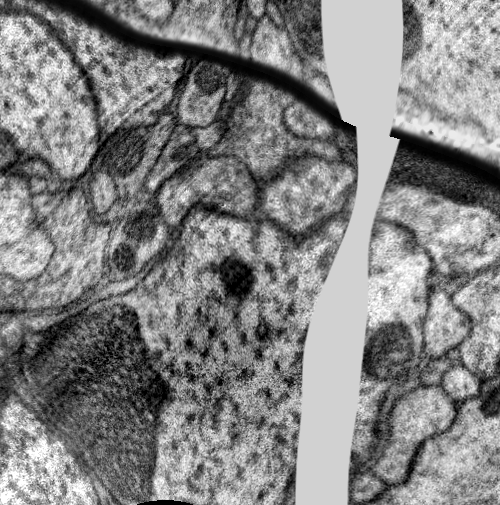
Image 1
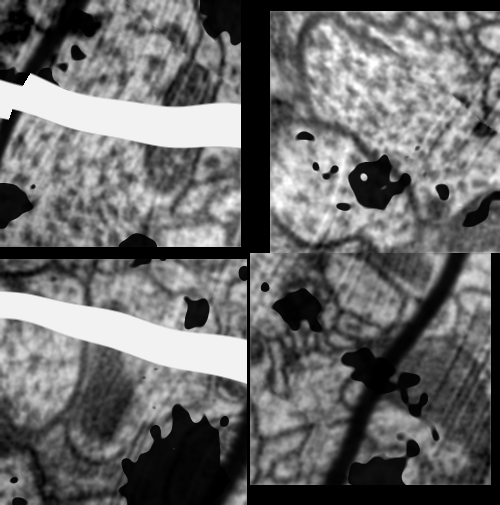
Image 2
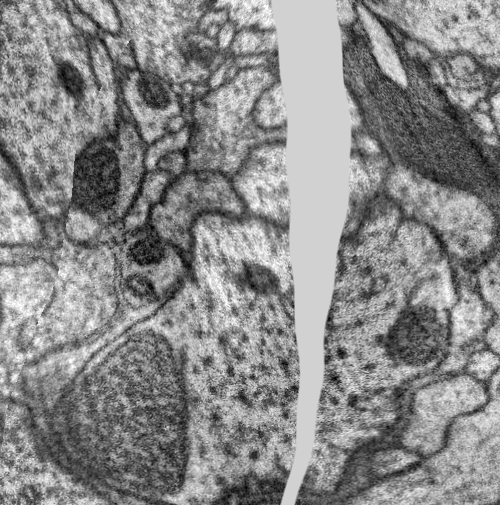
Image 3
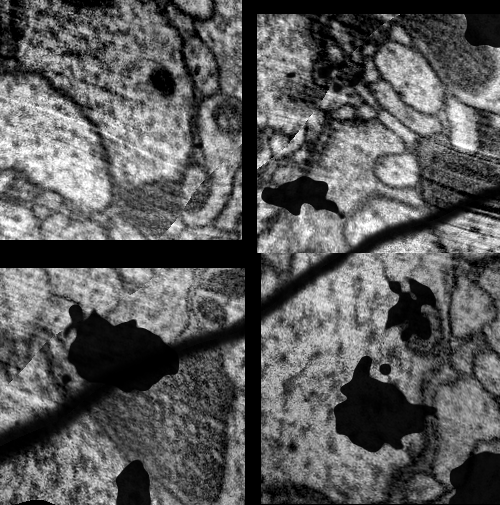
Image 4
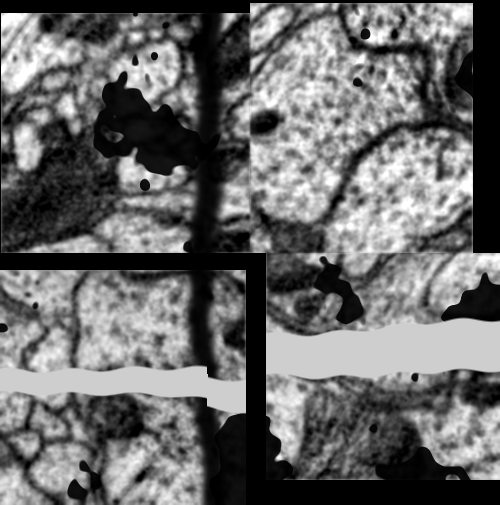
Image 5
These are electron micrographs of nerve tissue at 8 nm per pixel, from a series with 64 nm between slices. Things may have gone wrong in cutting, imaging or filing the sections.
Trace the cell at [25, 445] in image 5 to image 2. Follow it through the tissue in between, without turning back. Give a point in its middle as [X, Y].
[229, 205]

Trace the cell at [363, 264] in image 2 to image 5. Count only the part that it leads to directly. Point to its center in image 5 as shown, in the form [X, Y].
[138, 76]

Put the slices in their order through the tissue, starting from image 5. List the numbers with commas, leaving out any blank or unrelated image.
5, 1, 4, 3, 2

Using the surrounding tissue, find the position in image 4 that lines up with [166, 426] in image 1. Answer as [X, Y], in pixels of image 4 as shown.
[238, 427]

